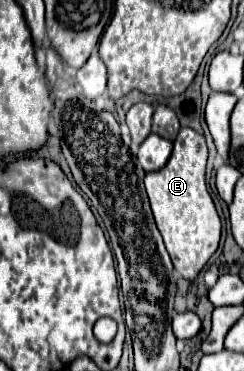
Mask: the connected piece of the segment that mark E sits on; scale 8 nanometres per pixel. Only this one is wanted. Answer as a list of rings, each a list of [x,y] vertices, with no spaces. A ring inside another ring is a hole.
[[[180,128],[174,140],[172,156],[166,162],[166,166],[162,170],[148,172],[144,176],[152,214],[164,238],[166,250],[172,258],[174,270],[190,282],[206,266],[206,262],[216,252],[220,242],[220,226],[222,226],[220,216],[206,190],[206,180],[204,180],[206,158],[208,158],[208,148],[204,136],[194,132],[192,128]]]

